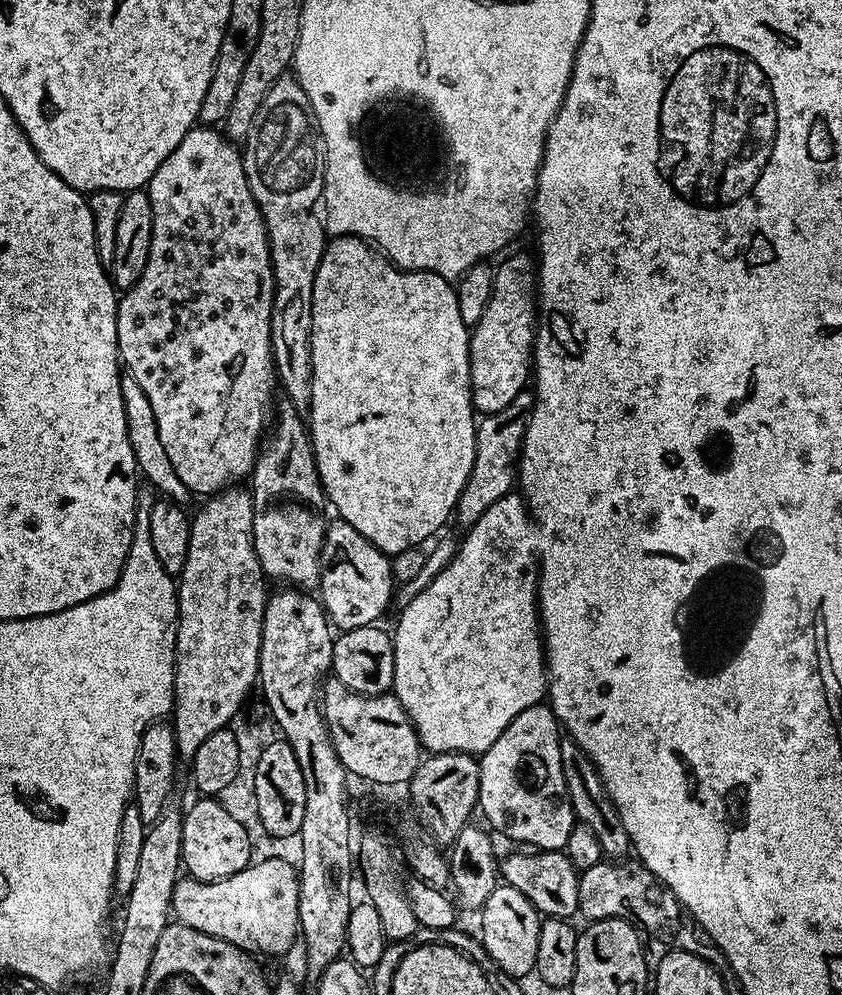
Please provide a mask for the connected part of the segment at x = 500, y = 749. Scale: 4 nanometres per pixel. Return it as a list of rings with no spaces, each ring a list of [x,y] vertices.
[[[541,702],[522,710],[506,730],[479,757],[480,762],[480,802],[479,811],[504,836],[517,840],[517,845],[531,846],[536,850],[554,852],[568,847],[570,830],[577,823],[572,813],[572,803],[568,797],[566,778],[562,770],[562,754],[560,753],[561,737],[556,736],[557,729],[548,725],[550,708],[547,703]]]

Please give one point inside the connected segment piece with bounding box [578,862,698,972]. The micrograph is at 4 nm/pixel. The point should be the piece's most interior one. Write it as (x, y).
(608, 890)

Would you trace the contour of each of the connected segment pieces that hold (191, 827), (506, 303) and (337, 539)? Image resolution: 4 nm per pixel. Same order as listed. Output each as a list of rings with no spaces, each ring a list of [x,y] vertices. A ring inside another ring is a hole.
[[[216,798],[200,801],[184,814],[182,826],[182,868],[191,879],[214,882],[238,874],[250,864],[250,841],[241,823],[226,814]]]
[[[526,253],[517,256],[505,255],[501,264],[495,265],[496,277],[490,302],[482,318],[470,329],[468,353],[470,354],[470,382],[472,383],[472,407],[477,413],[487,414],[506,410],[514,398],[529,383],[530,369],[534,364],[534,345],[536,343],[536,326],[538,323],[538,264]]]
[[[336,518],[324,529],[324,548],[320,551],[320,586],[318,599],[327,613],[329,621],[337,629],[349,632],[355,628],[366,628],[377,623],[376,620],[388,608],[392,596],[394,600],[394,581],[392,562],[379,548],[374,547],[350,522]]]

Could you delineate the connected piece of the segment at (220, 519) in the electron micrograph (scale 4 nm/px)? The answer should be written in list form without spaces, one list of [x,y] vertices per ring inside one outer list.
[[[229,486],[222,492],[217,492],[203,501],[204,505],[197,510],[196,516],[191,517],[190,523],[190,550],[186,550],[186,566],[178,577],[178,619],[176,622],[176,677],[172,687],[172,711],[171,715],[176,716],[174,731],[176,734],[176,755],[181,761],[191,762],[194,754],[198,754],[198,746],[210,738],[218,730],[229,727],[232,719],[240,712],[244,699],[248,696],[252,684],[257,683],[259,670],[259,650],[263,634],[263,614],[266,601],[266,577],[262,566],[258,562],[258,554],[254,550],[254,538],[252,537],[252,523],[254,522],[254,506],[252,505],[252,494],[247,487]]]

